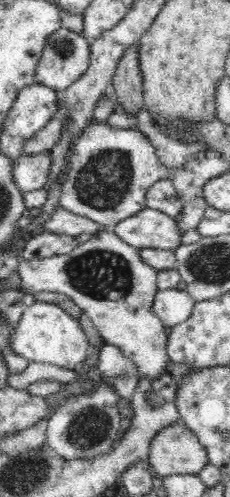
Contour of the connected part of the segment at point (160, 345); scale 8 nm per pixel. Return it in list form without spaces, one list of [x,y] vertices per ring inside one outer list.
[[[113,230],[95,232],[91,240],[79,244],[72,252],[53,257],[26,260],[18,256],[16,271],[22,280],[22,290],[35,295],[37,292],[55,292],[68,296],[82,310],[107,344],[121,349],[121,353],[139,369],[139,378],[156,377],[161,374],[170,361],[168,355],[168,336],[165,326],[154,314],[153,300],[158,292],[158,278],[155,268],[149,266],[140,256],[140,250],[121,240]]]

